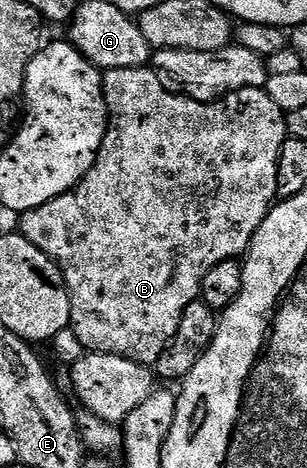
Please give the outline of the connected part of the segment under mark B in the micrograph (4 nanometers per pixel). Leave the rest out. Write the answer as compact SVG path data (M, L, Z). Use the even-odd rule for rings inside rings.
M147 65L140 67L114 68L113 70L103 71L104 75L104 99L106 100L106 108L108 109L108 131L102 140L102 148L98 152L98 156L94 160L94 164L84 176L82 180L72 190L66 191L62 196L58 196L54 200L50 200L46 204L42 204L33 210L23 211L19 215L20 226L19 233L26 236L26 240L30 240L30 244L34 244L38 248L42 248L42 252L46 252L46 256L50 256L60 265L62 276L68 285L68 295L72 297L72 325L70 327L76 334L77 340L82 343L85 351L95 352L97 354L122 354L124 357L141 362L142 365L151 367L158 360L158 356L162 356L162 352L166 348L166 344L174 336L174 332L178 332L178 320L182 320L182 312L186 312L186 304L197 301L200 298L200 285L206 276L206 272L210 272L210 268L214 268L214 264L224 262L228 258L239 259L241 255L248 249L248 245L252 242L252 237L258 232L258 228L264 223L264 218L269 210L272 209L277 201L278 195L278 160L280 153L284 147L284 142L288 137L288 119L286 111L278 108L278 104L274 104L274 100L270 100L267 89L264 88L246 88L245 90L234 90L223 95L220 102L199 102L196 98L187 98L184 94L175 94L172 90L167 90L165 79L161 77L155 69L149 68Z

